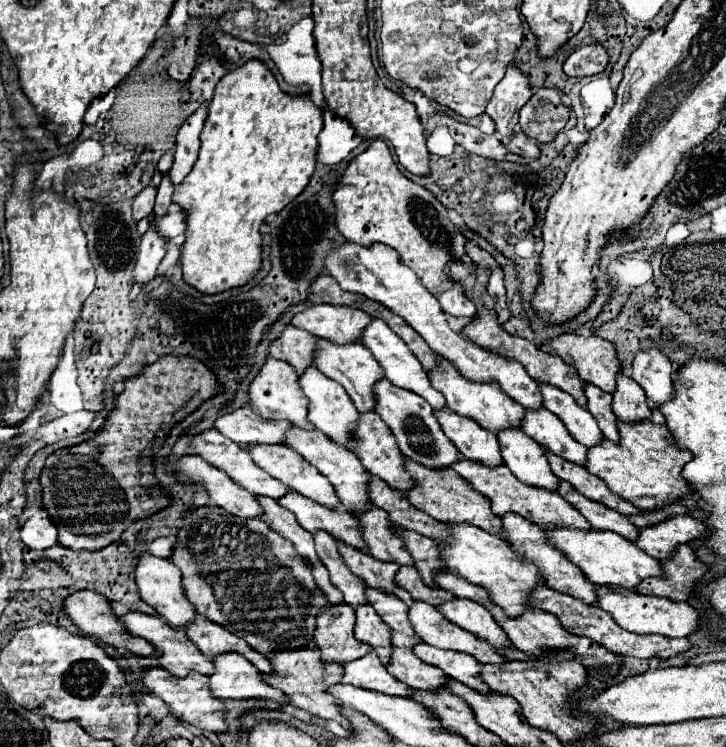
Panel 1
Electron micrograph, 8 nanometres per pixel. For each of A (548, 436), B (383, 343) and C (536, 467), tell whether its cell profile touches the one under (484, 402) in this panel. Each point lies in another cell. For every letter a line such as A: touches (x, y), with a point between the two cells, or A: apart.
A: touches (522, 417)
B: touches (436, 388)
C: touches (506, 427)

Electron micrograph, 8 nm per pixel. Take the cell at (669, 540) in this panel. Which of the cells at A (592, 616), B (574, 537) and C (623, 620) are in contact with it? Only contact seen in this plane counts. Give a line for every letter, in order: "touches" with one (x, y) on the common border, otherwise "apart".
A: apart
B: touches (644, 551)
C: apart

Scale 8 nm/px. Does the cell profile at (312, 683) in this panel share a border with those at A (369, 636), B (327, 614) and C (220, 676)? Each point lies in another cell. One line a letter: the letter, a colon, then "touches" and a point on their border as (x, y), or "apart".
A: apart
B: touches (322, 658)
C: touches (275, 688)

